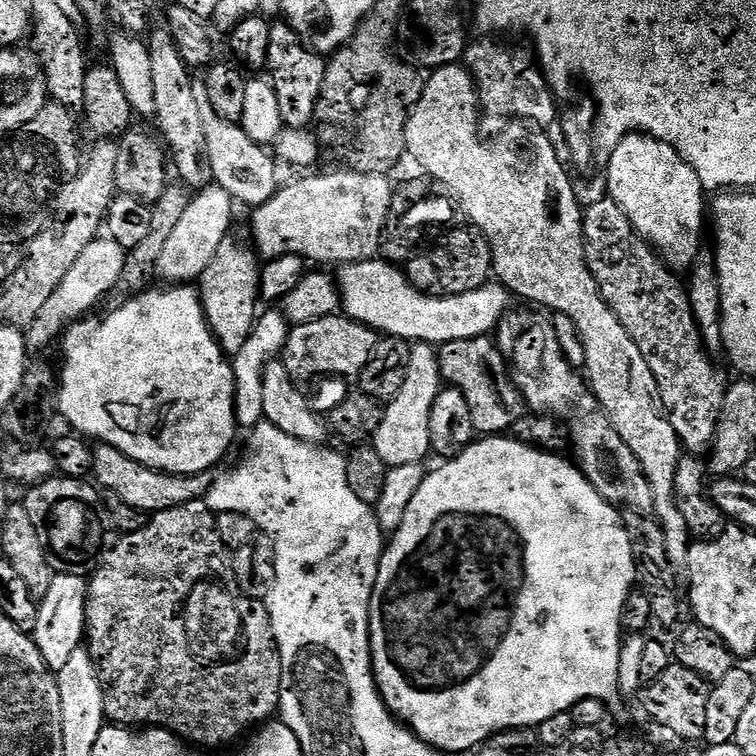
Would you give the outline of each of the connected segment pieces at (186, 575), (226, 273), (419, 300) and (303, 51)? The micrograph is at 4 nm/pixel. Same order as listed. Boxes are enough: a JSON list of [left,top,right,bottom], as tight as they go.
[[84,500,282,748],[198,239,262,358],[336,258,510,346],[266,23,328,129]]

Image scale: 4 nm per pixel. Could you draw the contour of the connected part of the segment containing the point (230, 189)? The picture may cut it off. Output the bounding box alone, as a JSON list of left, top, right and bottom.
[194,82,282,206]

